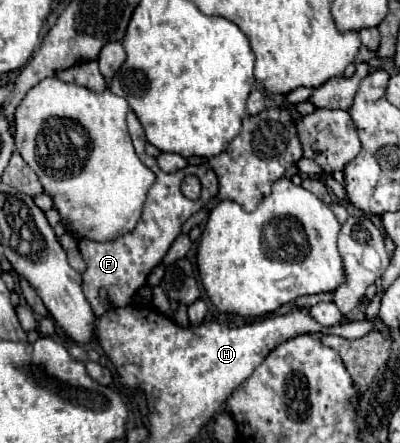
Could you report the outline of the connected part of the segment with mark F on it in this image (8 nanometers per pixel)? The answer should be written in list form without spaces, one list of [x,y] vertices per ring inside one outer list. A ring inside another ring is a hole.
[[[132,110],[128,112],[128,132],[130,132],[130,138],[132,138],[132,144],[134,144],[134,150],[136,150],[138,158],[142,160],[142,164],[146,168],[150,168],[156,174],[156,182],[150,186],[150,190],[146,194],[142,216],[140,216],[138,224],[136,224],[136,228],[132,232],[126,232],[126,234],[122,234],[122,236],[118,236],[118,238],[114,238],[110,242],[94,242],[90,238],[78,238],[80,254],[82,254],[82,258],[84,258],[86,266],[88,266],[86,272],[82,274],[82,278],[84,278],[82,288],[84,288],[86,300],[90,302],[92,312],[96,316],[102,316],[112,306],[118,306],[118,308],[128,306],[132,296],[146,284],[148,274],[164,260],[164,256],[170,250],[172,242],[180,234],[182,224],[194,212],[204,208],[204,204],[210,198],[216,198],[216,194],[218,194],[218,178],[216,178],[214,170],[210,170],[208,166],[186,166],[186,168],[170,172],[170,174],[162,172],[158,168],[156,158],[152,158],[152,156],[148,156],[144,152],[146,136],[144,136],[144,130],[142,130],[142,124],[140,124],[138,116]],[[186,174],[196,174],[200,178],[200,182],[202,182],[202,196],[198,200],[188,200],[180,192],[180,182],[182,182],[182,178]],[[100,288],[104,288],[108,292],[106,298],[100,296]]]

